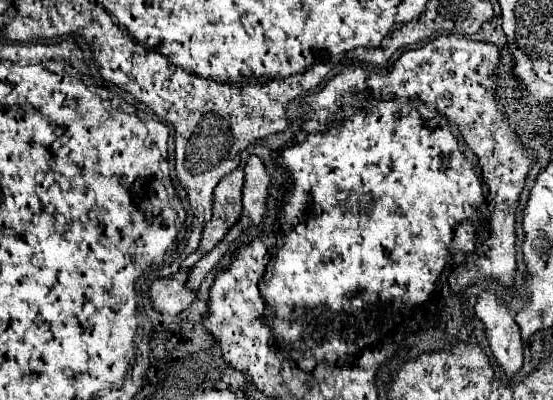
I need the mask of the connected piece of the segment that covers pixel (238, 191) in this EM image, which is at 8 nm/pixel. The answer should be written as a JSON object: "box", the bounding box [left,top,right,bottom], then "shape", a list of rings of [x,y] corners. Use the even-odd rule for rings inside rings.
{"box":[180,152,248,270],"shape":[[[242,152],[240,166],[224,176],[216,190],[214,190],[214,204],[212,204],[212,220],[204,226],[200,246],[198,250],[182,262],[180,270],[190,270],[206,252],[210,252],[230,230],[230,226],[236,224],[242,212],[242,184],[244,184],[244,164],[248,160],[248,152]]]}

